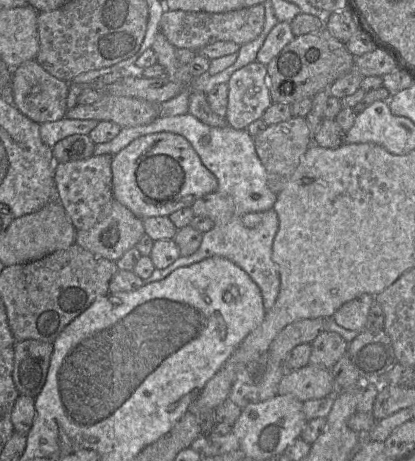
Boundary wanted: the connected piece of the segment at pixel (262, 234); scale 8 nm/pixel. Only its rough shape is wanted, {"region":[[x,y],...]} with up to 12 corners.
{"region":[[273,209],[245,227],[241,217],[203,233],[195,253],[155,268],[144,285],[208,257],[232,261],[260,288],[266,311],[280,289]]}

